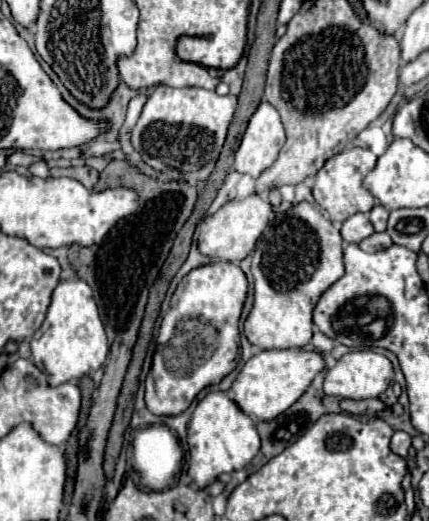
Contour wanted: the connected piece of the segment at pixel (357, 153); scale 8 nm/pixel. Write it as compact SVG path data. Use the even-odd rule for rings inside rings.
M347 148L339 152L337 156L329 158L325 166L315 174L315 186L313 186L313 198L315 202L329 214L333 222L345 222L349 216L357 212L369 212L375 204L371 192L363 188L363 178L375 168L377 156L369 148Z

